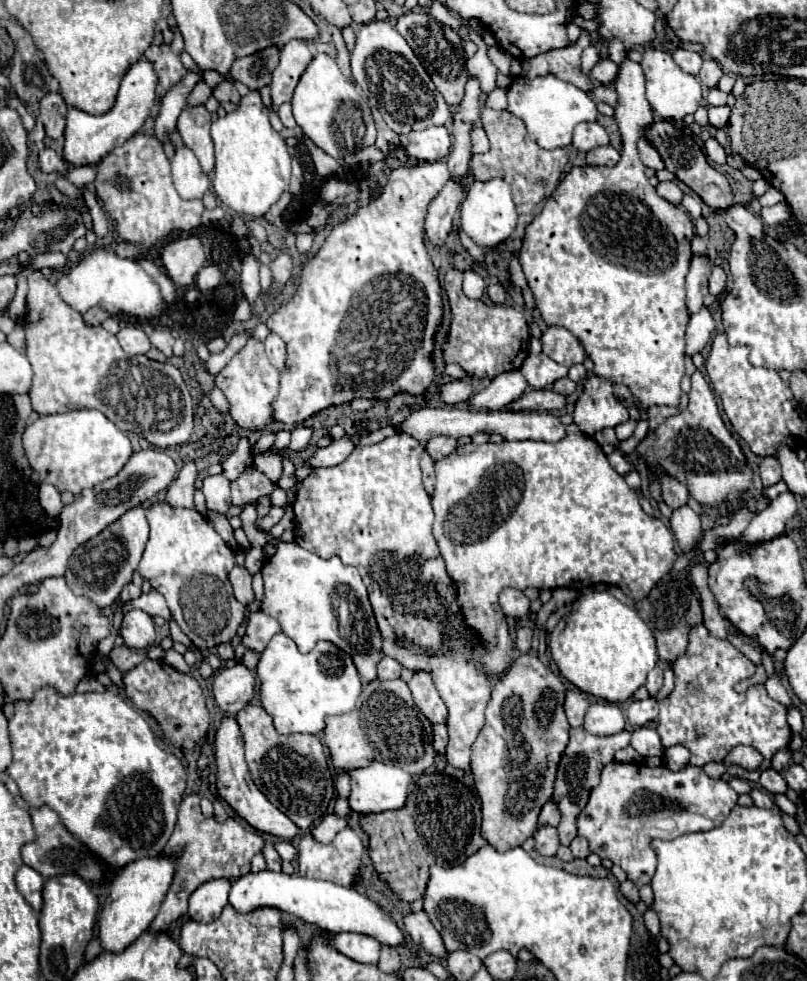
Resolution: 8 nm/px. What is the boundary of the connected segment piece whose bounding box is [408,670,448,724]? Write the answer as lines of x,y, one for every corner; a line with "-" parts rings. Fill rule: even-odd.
416,670
412,680
408,682
410,690
412,690
412,698
416,702
416,706
420,708
420,712
432,722
432,724
446,724
448,720
448,708
442,700
442,696
438,694
436,686
434,686
434,678
430,672
424,670

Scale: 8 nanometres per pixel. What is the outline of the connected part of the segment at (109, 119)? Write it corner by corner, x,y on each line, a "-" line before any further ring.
142,58
130,66
124,80
120,82
118,98
116,98
116,104
112,106
110,112
100,114
100,116
92,116
88,112
70,108
68,116
66,116
64,158
74,166
96,164
96,162
100,162
100,158
104,154
108,154
116,146
122,146
150,118
152,106
156,104
156,86
158,86
158,76
154,72
154,66
152,66
152,62

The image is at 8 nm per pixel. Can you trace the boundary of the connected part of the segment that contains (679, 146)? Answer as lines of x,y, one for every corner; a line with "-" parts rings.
656,120
654,124
650,124
646,130
644,130
644,136
648,138
648,142
658,150
658,154
662,156
664,164
666,164
666,170
674,172
678,180
682,180
690,190
694,190
712,210
724,210
726,206
734,204
732,200
732,190
730,190
730,184
726,180
726,176
722,176
718,170
714,170
704,152
700,150
700,146
692,140
692,138
686,138
684,136
684,130
676,128
674,124
670,124
668,120

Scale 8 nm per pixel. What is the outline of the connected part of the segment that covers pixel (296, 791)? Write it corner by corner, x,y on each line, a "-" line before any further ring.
248,704
236,714
236,720
246,742
246,762
258,790
262,790
262,794
302,832
310,830
310,826
314,824
314,804
318,822
326,814
326,808
334,796
334,782
320,738
310,734
278,734
274,730
272,718
260,704

